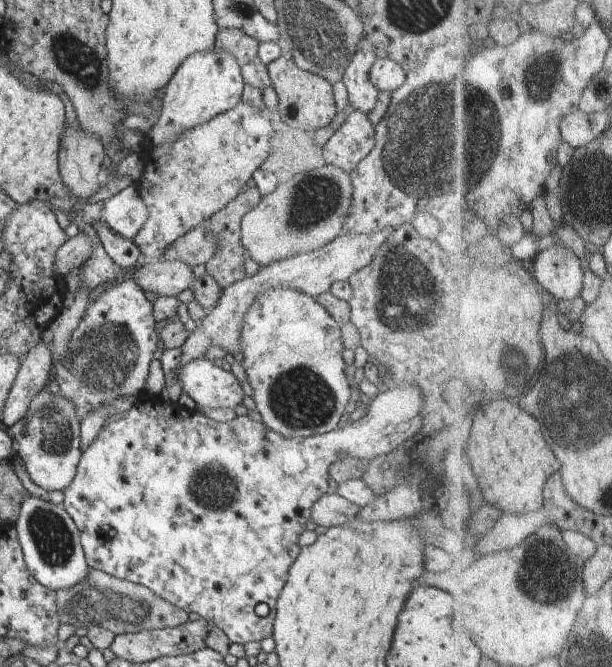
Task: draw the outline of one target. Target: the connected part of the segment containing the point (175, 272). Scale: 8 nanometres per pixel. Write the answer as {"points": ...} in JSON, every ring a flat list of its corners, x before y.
{"points":[[164,258,134,268,130,277,134,278,143,291,150,290,158,296,166,297,176,297,177,294,191,288,194,281,193,267,184,262]]}

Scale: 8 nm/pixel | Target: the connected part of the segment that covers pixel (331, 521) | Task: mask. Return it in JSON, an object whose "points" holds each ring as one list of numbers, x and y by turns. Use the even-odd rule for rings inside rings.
{"points":[[330,491,321,496,312,506,310,518,318,526,342,526,342,524,354,520,360,510,361,508,357,504,346,500,338,493]]}

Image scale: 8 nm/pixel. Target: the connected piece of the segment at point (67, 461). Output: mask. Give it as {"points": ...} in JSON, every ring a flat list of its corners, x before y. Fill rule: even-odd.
{"points":[[45,388,36,394,20,420,7,428,15,446,15,457,22,460,34,484,47,492,64,492,80,464,80,420,74,404,66,398,54,396]]}

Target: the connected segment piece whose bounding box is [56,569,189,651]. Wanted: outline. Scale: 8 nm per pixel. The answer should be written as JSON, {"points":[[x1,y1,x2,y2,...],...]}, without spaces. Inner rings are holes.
{"points":[[90,570,88,578,74,588,56,591,58,608,58,640,63,645,70,638,78,642,86,640,90,648,102,651,106,649,106,626,112,626,112,632,136,633,152,629,174,628,189,620,185,610,170,604,168,600,152,592,142,584,114,578,99,570]]}

